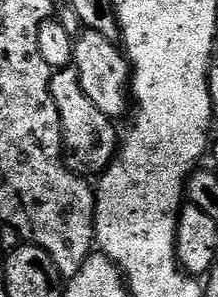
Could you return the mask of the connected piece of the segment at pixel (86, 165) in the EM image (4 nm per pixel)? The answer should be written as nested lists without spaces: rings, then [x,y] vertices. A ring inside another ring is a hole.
[[[58,70],[54,73],[49,85],[51,96],[55,100],[55,108],[59,112],[61,121],[61,140],[63,143],[63,157],[65,165],[74,174],[82,176],[100,176],[105,169],[112,164],[119,149],[119,130],[115,127],[114,119],[103,116],[91,100],[87,100],[87,92],[79,84],[79,76],[76,70]]]

